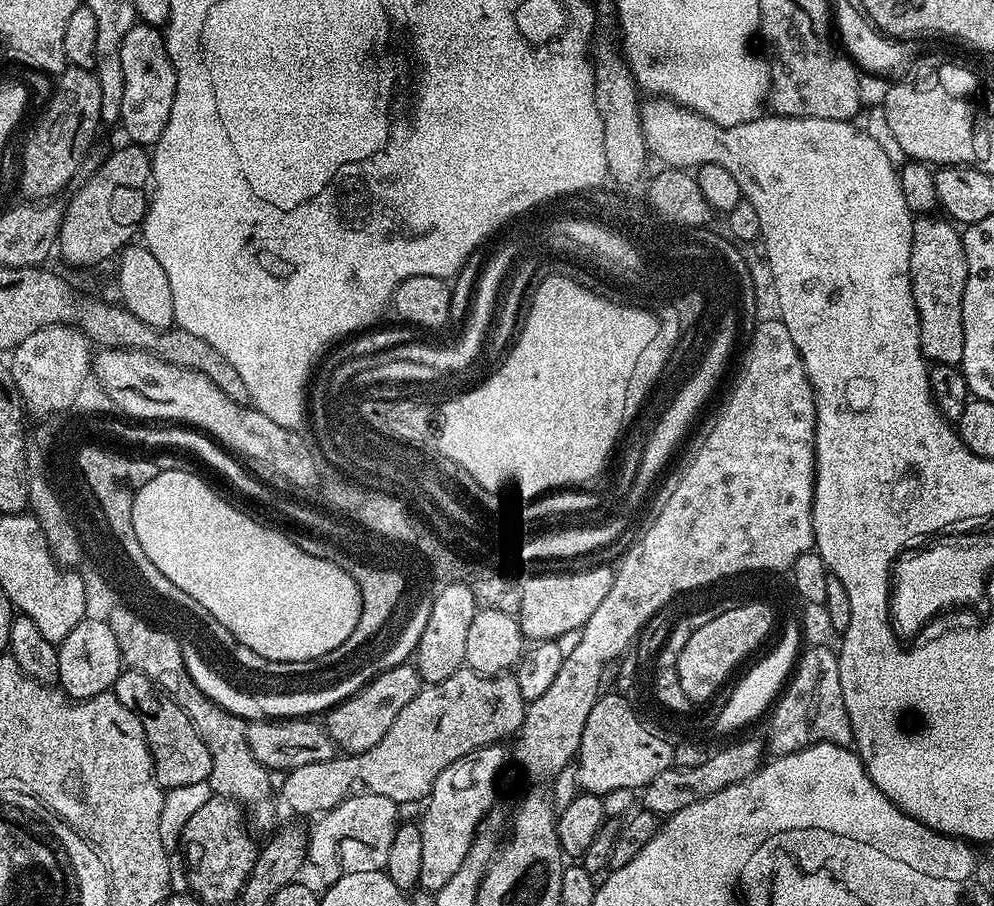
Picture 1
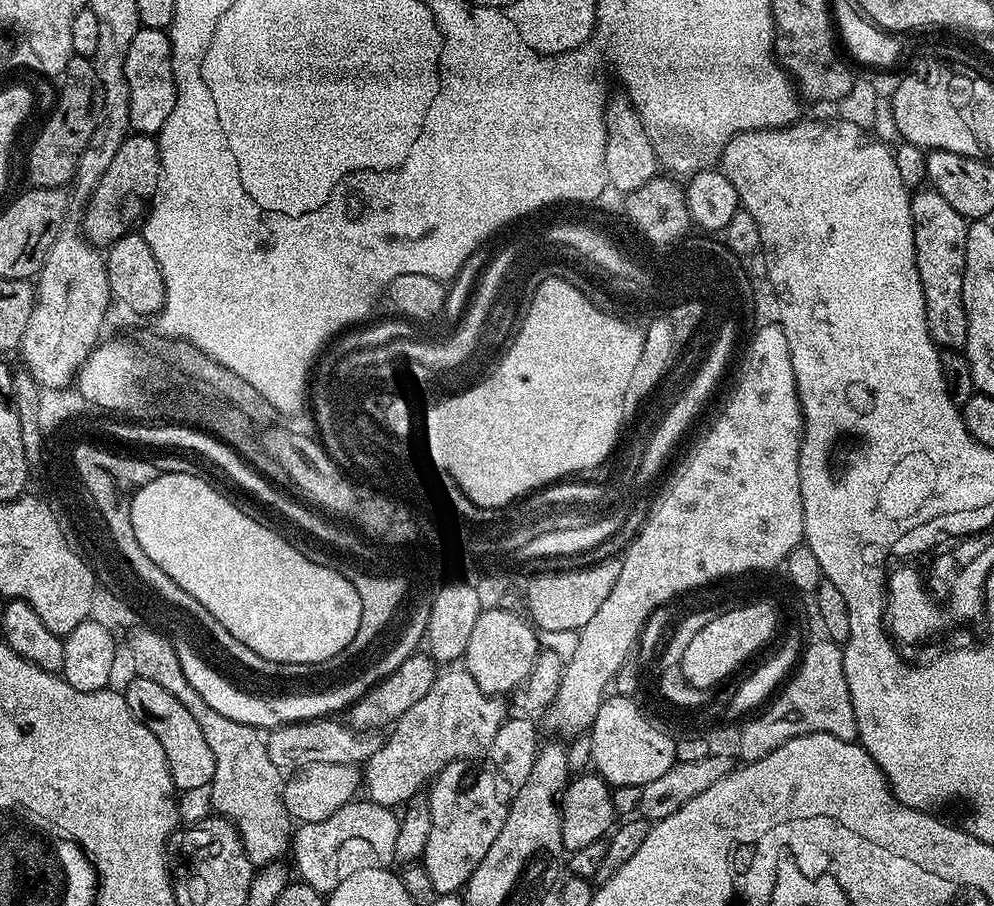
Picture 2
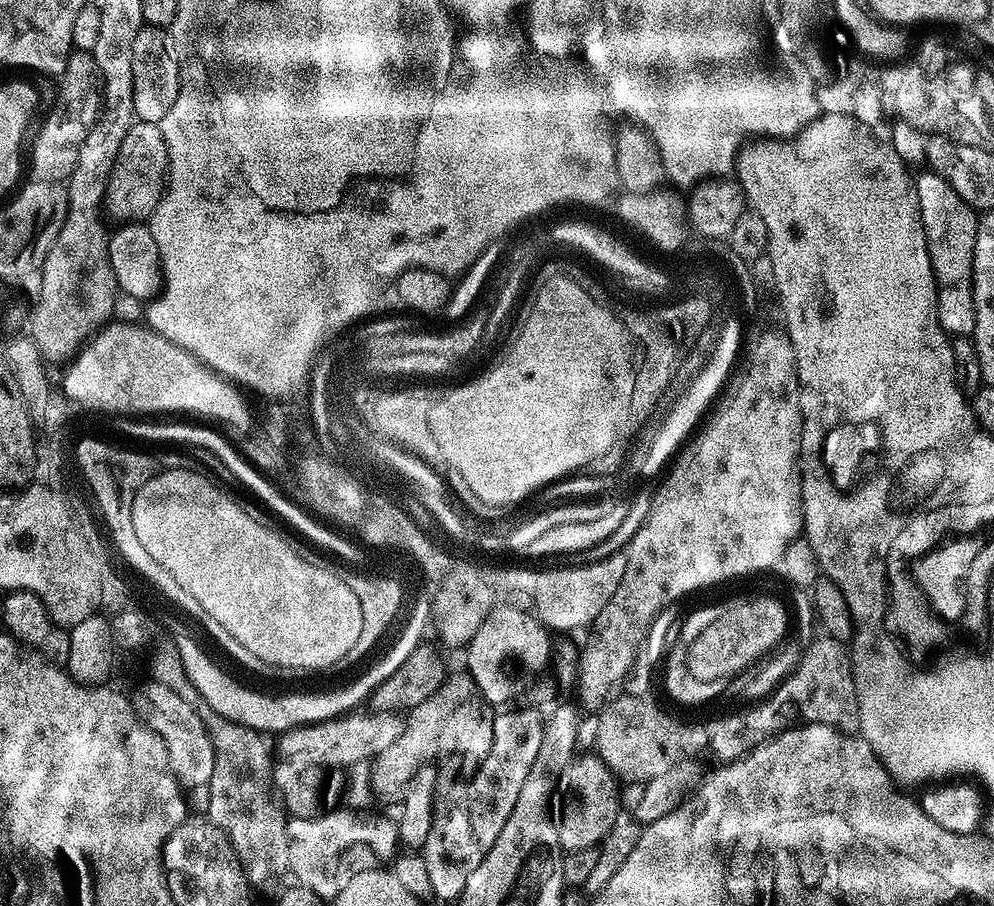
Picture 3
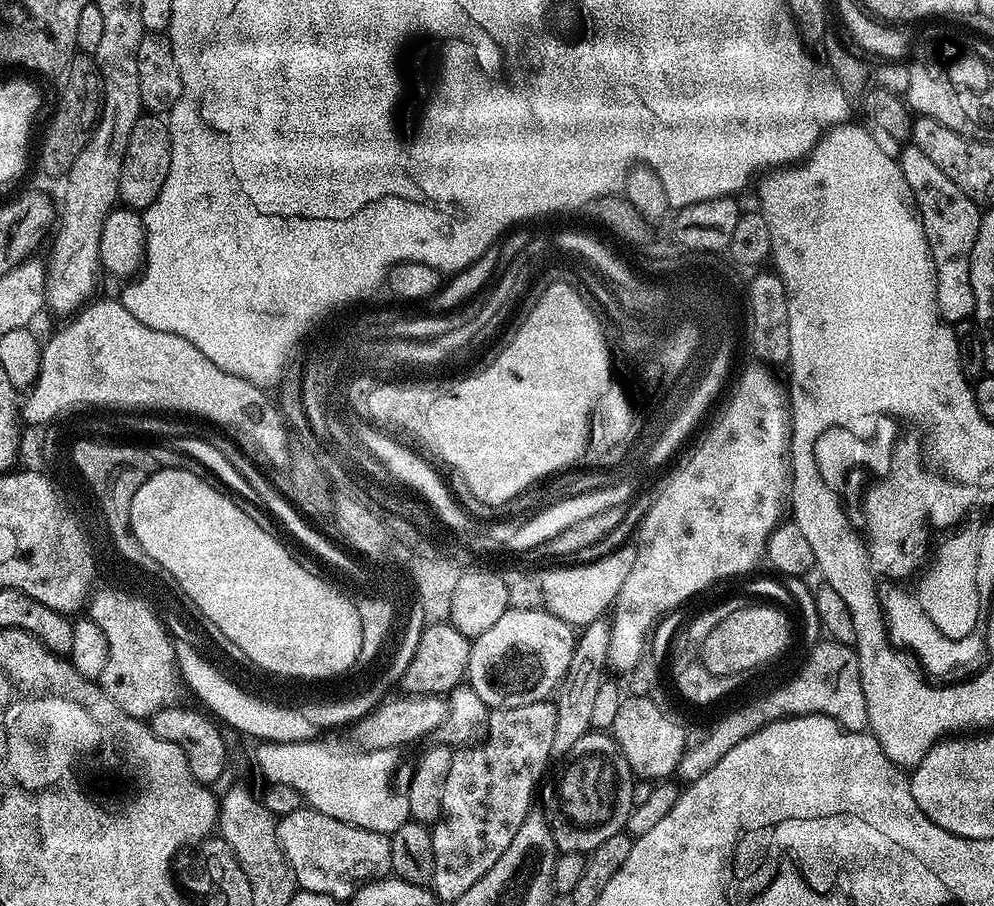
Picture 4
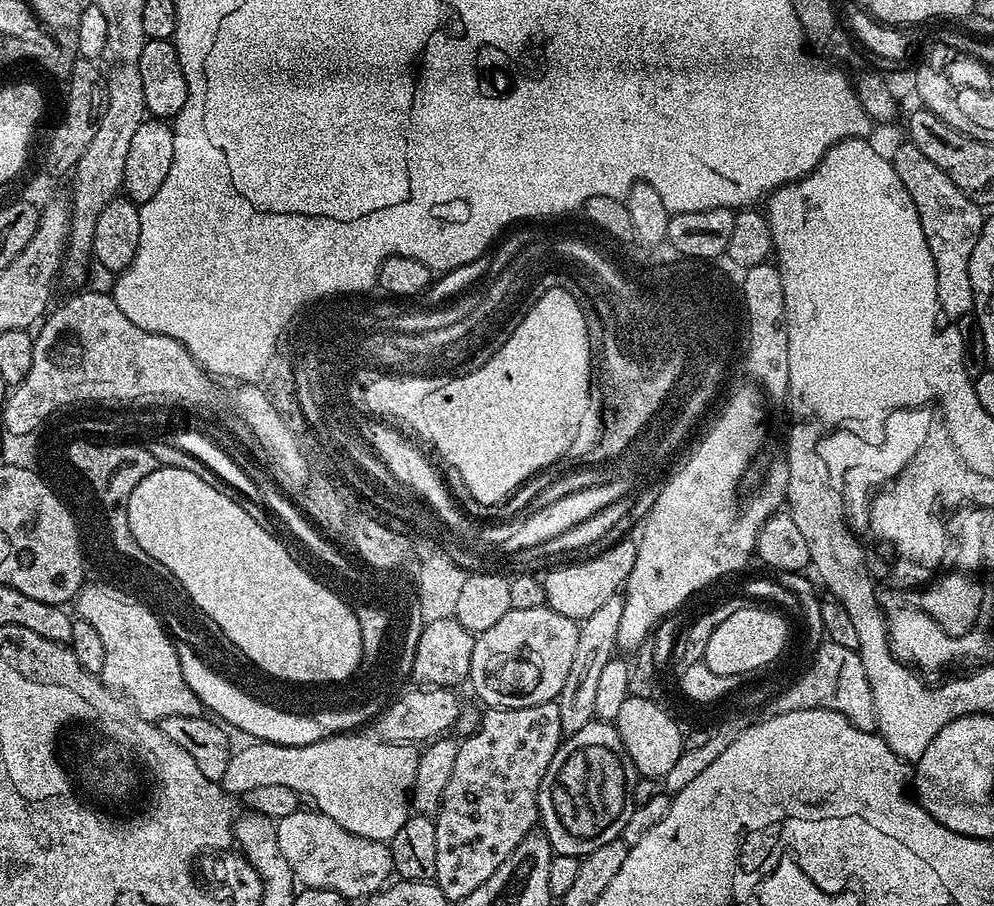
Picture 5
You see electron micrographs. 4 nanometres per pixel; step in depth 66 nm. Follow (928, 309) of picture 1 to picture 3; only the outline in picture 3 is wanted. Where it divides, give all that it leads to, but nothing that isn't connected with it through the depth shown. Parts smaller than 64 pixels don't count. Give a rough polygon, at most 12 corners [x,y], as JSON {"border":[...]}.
{"border":[[937,172],[914,187],[936,316],[971,336],[978,213]]}

